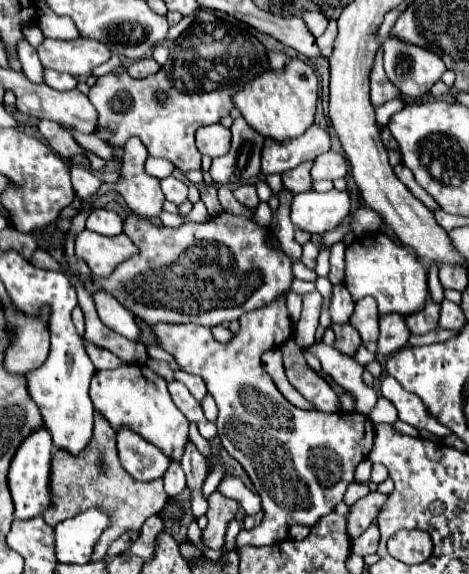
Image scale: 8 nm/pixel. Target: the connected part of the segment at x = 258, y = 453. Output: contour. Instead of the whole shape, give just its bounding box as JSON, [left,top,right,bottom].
[154,298,374,546]

